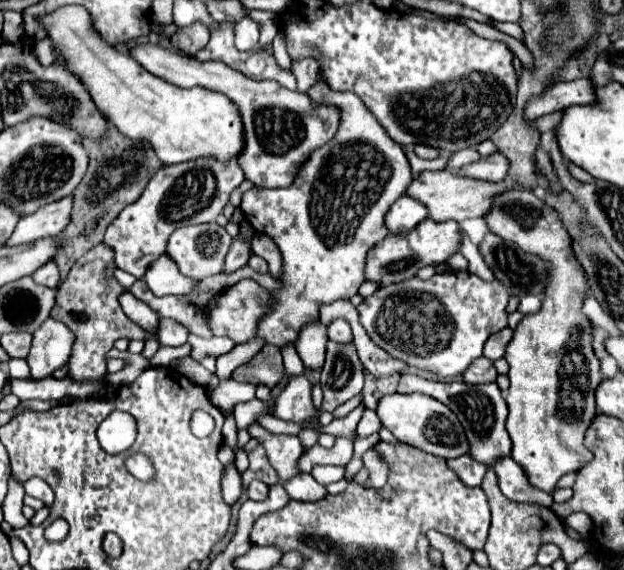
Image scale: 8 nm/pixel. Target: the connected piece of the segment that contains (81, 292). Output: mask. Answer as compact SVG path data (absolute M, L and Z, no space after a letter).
M100 246L100 250L90 250L80 262L76 262L68 274L68 278L60 284L56 292L56 304L50 310L50 318L66 324L76 336L72 346L72 356L68 360L68 376L78 382L96 380L106 376L106 354L112 350L112 344L118 338L128 340L146 340L148 334L134 324L122 310L118 296L124 292L122 286L114 280L112 270L108 268L108 260L114 260L108 252L108 258Z

